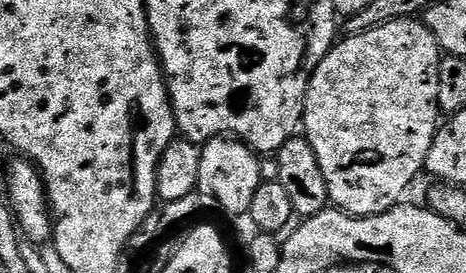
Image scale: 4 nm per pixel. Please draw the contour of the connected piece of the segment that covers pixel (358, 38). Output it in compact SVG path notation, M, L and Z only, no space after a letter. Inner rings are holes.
M399 18L390 24L382 24L378 28L361 34L341 37L328 51L328 55L320 61L318 68L312 73L306 92L302 134L307 138L310 148L314 148L314 156L318 156L318 168L322 168L322 176L326 176L328 197L335 209L343 210L345 214L353 214L355 218L369 218L371 214L381 214L391 210L403 199L400 197L407 192L408 185L422 174L426 156L430 152L430 144L434 144L434 136L442 118L442 111L438 104L438 72L441 57L442 51L438 40L434 40L434 32L430 32L430 28L426 28L423 21L416 18Z

